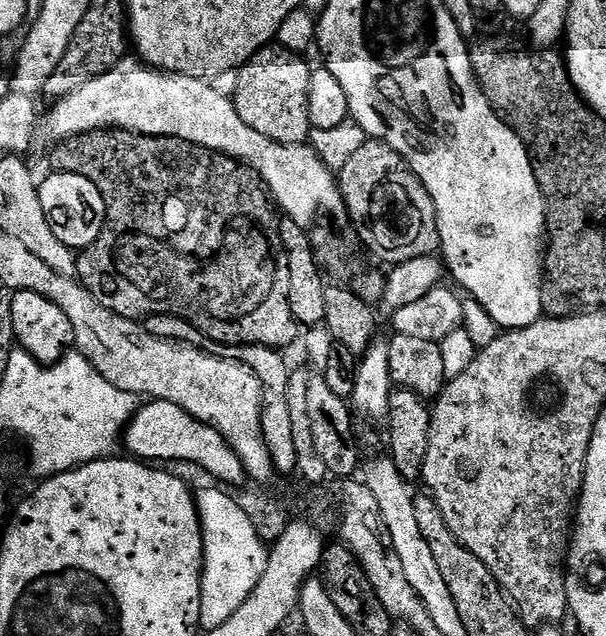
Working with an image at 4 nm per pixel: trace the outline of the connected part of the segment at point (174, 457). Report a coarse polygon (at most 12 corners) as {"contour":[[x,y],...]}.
{"contour":[[172,401],[143,402],[124,447],[151,465],[195,463],[247,482],[215,427]]}

